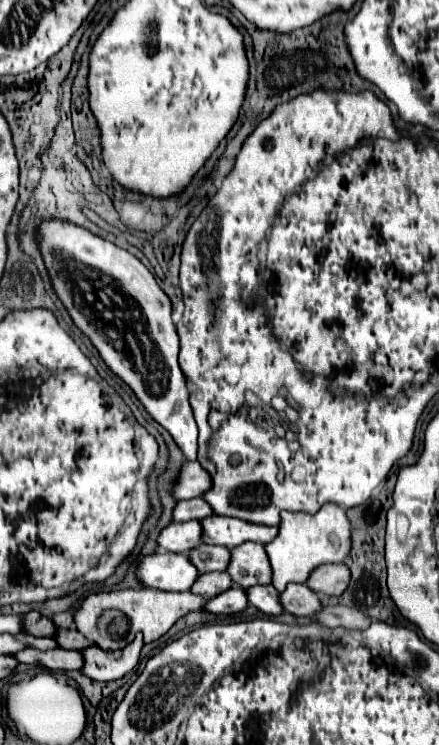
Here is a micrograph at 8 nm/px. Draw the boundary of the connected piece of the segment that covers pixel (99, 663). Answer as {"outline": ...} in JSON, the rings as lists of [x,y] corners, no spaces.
{"outline":[[[136,635],[136,639],[128,643],[124,649],[116,649],[116,651],[88,647],[88,651],[84,651],[84,659],[88,659],[88,663],[84,663],[82,673],[94,681],[122,679],[138,665],[142,647],[144,647],[144,641],[140,639],[140,635]]]}

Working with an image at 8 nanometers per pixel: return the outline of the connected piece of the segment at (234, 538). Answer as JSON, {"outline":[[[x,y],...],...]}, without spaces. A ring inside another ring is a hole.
{"outline":[[[212,515],[208,519],[202,519],[202,527],[204,527],[202,543],[224,545],[230,549],[246,541],[268,545],[278,535],[278,527],[256,525],[236,517],[222,517],[222,515]]]}

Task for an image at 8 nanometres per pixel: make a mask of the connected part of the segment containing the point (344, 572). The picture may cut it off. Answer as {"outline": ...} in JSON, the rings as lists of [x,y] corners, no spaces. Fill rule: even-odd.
{"outline":[[[344,563],[320,565],[316,571],[312,571],[308,579],[308,587],[312,587],[316,593],[340,597],[348,589],[348,581],[350,581],[348,565]]]}

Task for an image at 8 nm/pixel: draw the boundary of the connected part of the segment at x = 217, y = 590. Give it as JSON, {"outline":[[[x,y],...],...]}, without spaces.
{"outline":[[[224,571],[224,573],[204,573],[200,577],[200,581],[196,581],[196,587],[192,587],[192,593],[198,595],[208,595],[208,599],[228,591],[234,585],[232,577]]]}

